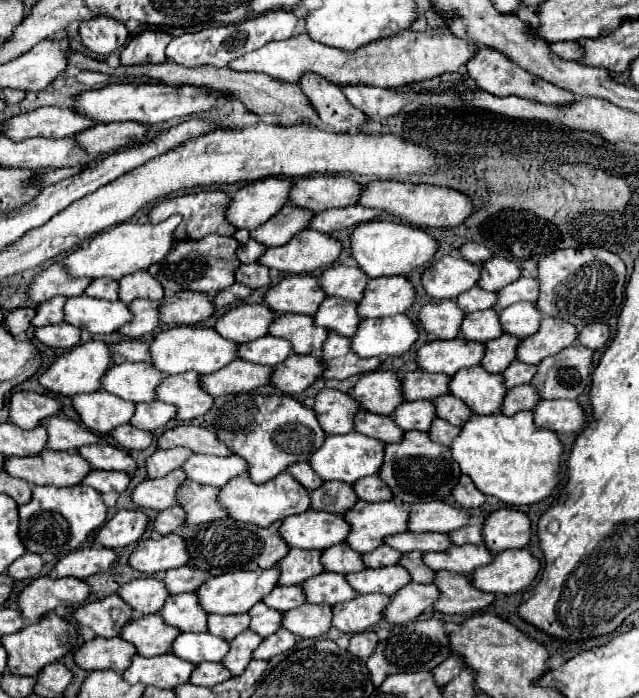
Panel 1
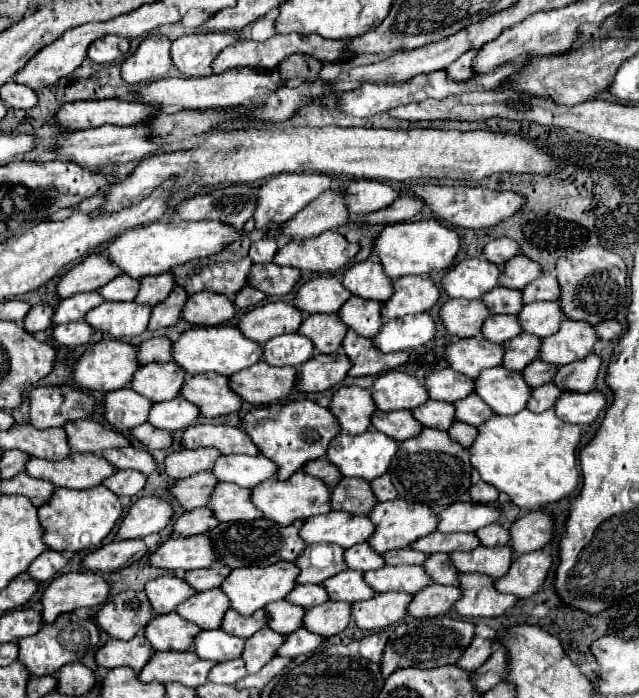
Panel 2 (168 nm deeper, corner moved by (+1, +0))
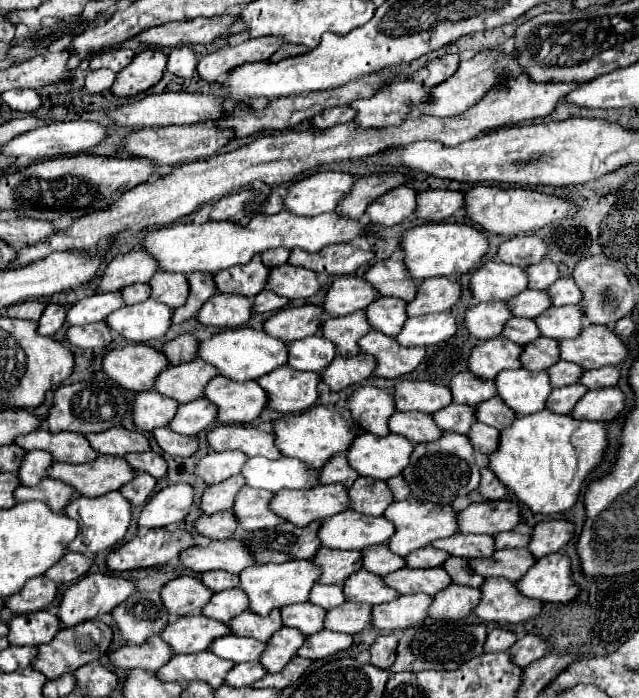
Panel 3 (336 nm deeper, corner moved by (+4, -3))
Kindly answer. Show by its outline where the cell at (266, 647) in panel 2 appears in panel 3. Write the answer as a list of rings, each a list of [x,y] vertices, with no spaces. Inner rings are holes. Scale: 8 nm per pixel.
[[[282,627],[268,639],[266,649],[262,651],[258,661],[268,673],[278,673],[290,659],[296,657],[294,651],[302,647],[302,643],[304,643],[304,635],[300,631]]]

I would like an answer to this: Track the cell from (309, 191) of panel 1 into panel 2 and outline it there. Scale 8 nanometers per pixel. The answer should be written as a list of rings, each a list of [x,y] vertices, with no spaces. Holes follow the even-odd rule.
[[[353,180],[353,182],[347,182],[343,188],[349,190],[347,206],[353,216],[383,210],[401,196],[399,190],[377,180]]]

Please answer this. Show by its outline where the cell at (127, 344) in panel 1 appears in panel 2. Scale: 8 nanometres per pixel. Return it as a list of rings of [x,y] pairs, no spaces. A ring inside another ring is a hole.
[[[161,336],[161,338],[151,338],[139,346],[139,360],[141,364],[149,362],[169,362],[173,360],[171,356],[171,340]]]

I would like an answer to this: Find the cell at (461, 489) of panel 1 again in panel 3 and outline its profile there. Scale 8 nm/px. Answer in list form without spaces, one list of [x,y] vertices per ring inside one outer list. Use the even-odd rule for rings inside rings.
[[[484,467],[482,471],[480,471],[480,475],[482,475],[482,479],[480,479],[480,495],[484,497],[484,499],[490,499],[490,501],[498,501],[498,499],[504,499],[508,493],[504,491],[502,493],[502,483],[498,483],[498,479],[494,479],[494,475],[490,475],[490,469],[488,467]]]

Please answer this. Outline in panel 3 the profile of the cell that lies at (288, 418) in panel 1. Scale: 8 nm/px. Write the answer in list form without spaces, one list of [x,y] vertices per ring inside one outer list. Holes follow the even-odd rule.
[[[314,405],[304,413],[292,413],[282,419],[272,421],[274,445],[284,457],[294,457],[306,463],[308,467],[320,469],[332,455],[344,453],[352,439],[356,437],[356,429],[352,431],[350,421],[346,421],[340,411],[332,405]]]

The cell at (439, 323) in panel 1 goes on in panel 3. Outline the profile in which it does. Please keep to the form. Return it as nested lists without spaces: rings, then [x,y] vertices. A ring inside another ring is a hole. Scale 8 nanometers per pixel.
[[[494,301],[494,303],[476,303],[470,305],[464,313],[464,323],[470,333],[470,337],[486,337],[494,339],[502,333],[502,327],[506,319],[510,319],[510,311],[506,303]]]

